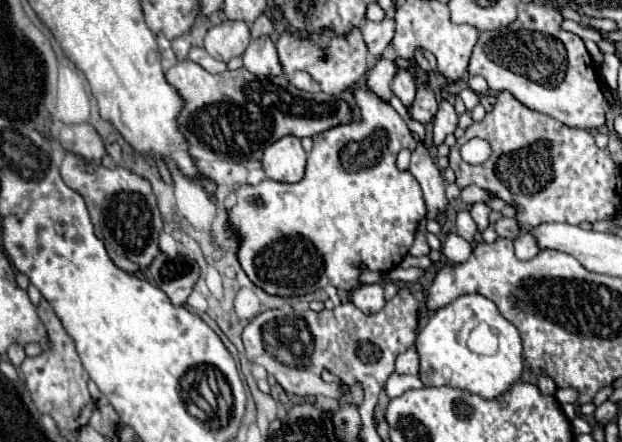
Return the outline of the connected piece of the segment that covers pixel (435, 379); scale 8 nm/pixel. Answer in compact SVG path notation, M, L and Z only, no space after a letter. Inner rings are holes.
M465 294L439 308L415 340L419 376L425 386L453 386L493 400L507 392L523 374L523 344L517 328L507 322L491 300Z

